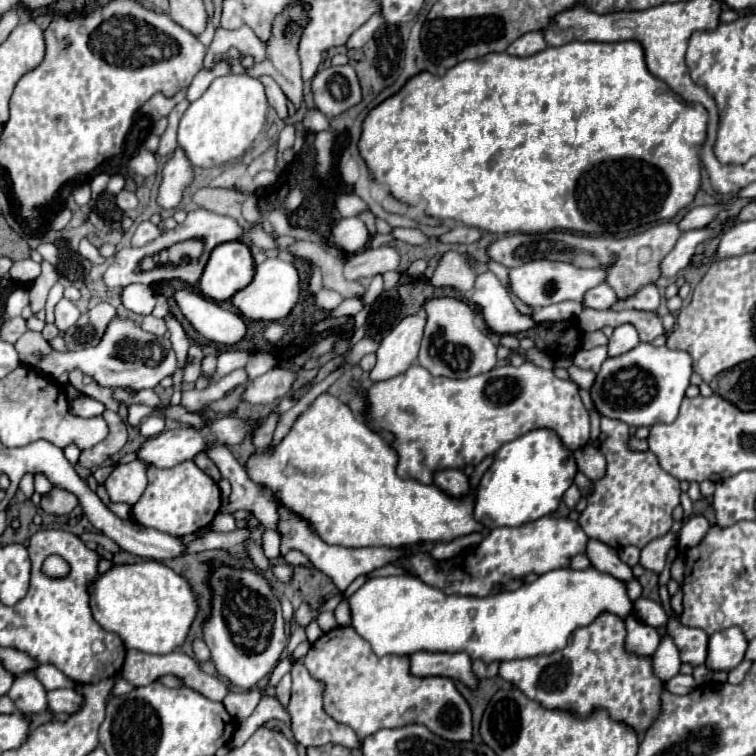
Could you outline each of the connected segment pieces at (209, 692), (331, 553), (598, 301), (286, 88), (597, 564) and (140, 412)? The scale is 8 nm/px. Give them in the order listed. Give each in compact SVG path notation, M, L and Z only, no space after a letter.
M128 650L126 654L126 662L124 662L124 668L122 668L122 678L126 678L128 682L132 682L134 686L146 686L146 684L152 684L156 682L160 676L166 676L166 674L174 674L178 676L188 688L204 694L206 698L210 700L216 700L216 702L222 702L226 698L226 694L230 692L228 686L216 678L216 676L210 676L210 674L204 674L198 664L186 656L184 652L180 650L174 650L170 654L146 654L146 652L140 652L140 650Z
M278 506L278 510L280 510L278 532L282 534L282 556L284 556L288 550L292 550L292 548L302 550L302 552L308 556L308 560L336 584L336 588L338 588L340 592L344 592L344 590L348 588L348 584L350 584L352 580L356 580L358 576L368 574L368 572L374 570L374 568L386 566L386 564L390 564L390 562L394 562L396 558L400 558L400 556L406 554L404 550L396 550L396 548L362 548L362 550L354 550L354 548L346 548L346 546L330 546L330 544L322 542L322 540L310 530L308 522L304 522L302 518L298 518L296 514L288 512L288 510L282 508L282 506Z
M606 284L594 286L594 290L588 290L586 298L582 298L582 304L588 306L588 308L594 308L594 310L606 310L614 302L618 302L618 298L616 298L614 290L610 286L606 286Z
M290 6L286 8L280 16L276 16L274 20L274 28L272 28L272 36L266 44L266 60L256 64L252 70L244 70L236 60L232 60L230 56L224 56L228 62L232 62L232 72L248 72L250 76L254 78L260 78L264 74L272 76L278 86L282 88L282 92L286 94L286 98L294 104L294 108L300 108L302 104L302 76L300 76L300 60L298 60L298 54L296 54L296 46L298 46L298 40L300 40L300 34L302 34L302 28L306 26L306 16L304 16L304 8L302 6Z
M588 540L586 544L586 556L590 558L592 566L600 572L606 572L618 580L632 580L632 570L626 566L620 558L618 552L604 542L598 540Z
M130 404L130 406L128 406L128 420L126 420L126 424L128 424L130 428L138 428L140 422L142 422L146 416L150 416L150 414L152 414L152 408L150 408L150 406Z

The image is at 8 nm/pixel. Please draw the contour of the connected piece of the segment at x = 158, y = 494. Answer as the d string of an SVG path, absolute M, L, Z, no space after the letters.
M192 460L180 462L174 468L148 470L148 486L142 498L132 506L132 520L140 526L156 528L170 536L184 536L208 526L222 506L222 496L216 482L202 472Z

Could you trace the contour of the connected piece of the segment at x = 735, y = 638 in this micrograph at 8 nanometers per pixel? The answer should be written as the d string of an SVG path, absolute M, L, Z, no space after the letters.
M738 626L720 630L708 640L706 666L710 670L732 670L742 662L746 646L748 642Z

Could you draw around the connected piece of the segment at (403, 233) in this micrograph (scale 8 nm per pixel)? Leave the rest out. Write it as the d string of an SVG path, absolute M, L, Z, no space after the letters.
M392 228L392 236L396 240L408 242L408 244L426 244L428 238L420 230L410 230L410 228Z

